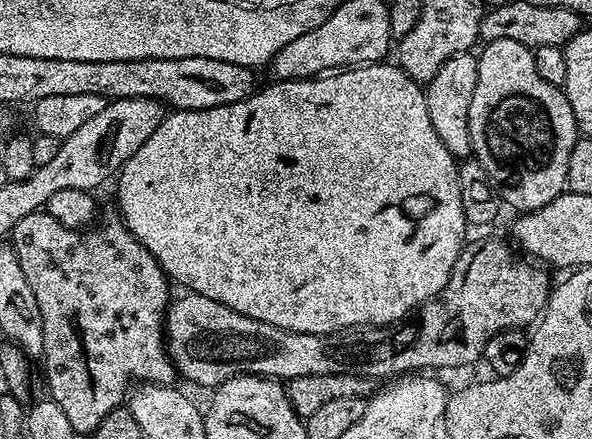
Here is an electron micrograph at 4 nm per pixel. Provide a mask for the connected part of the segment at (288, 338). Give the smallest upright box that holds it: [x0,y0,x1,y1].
[164,242,552,388]

